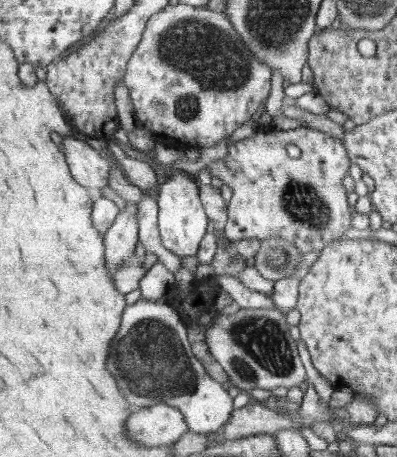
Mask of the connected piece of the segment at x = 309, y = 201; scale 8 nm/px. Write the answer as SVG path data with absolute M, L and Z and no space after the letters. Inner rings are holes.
M267 126L256 131L255 135L233 144L227 144L225 158L209 162L205 165L212 176L223 179L225 185L232 189L229 205L229 220L224 227L231 242L239 240L258 241L277 238L296 246L303 254L311 250L321 250L329 243L345 238L345 229L353 227L353 209L347 201L348 191L344 179L349 175L351 161L342 141L328 133L315 128L302 126L291 130L277 130ZM299 146L302 154L291 159L287 155L287 147ZM271 155L281 155L285 159L263 159Z

